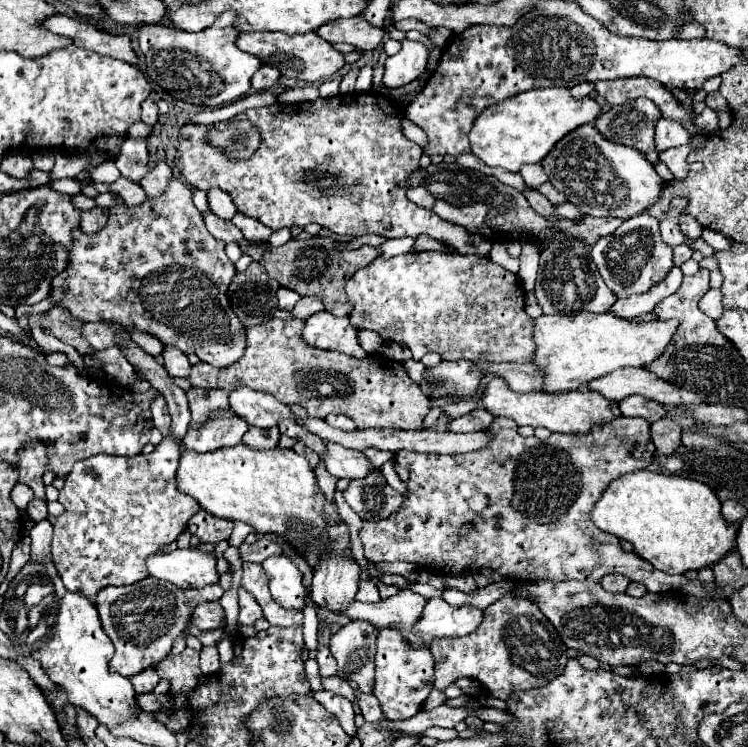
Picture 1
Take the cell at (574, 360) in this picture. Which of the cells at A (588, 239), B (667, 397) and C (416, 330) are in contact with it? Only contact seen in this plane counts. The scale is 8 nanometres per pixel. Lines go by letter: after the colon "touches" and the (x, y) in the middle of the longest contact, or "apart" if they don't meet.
A: touches (576, 313)
B: touches (611, 372)
C: touches (531, 341)

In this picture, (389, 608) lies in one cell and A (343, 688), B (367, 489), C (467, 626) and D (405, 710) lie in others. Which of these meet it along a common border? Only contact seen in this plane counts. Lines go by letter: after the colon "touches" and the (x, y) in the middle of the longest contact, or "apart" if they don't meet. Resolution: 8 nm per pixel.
A: apart
B: apart
C: touches (419, 615)
D: touches (391, 628)

